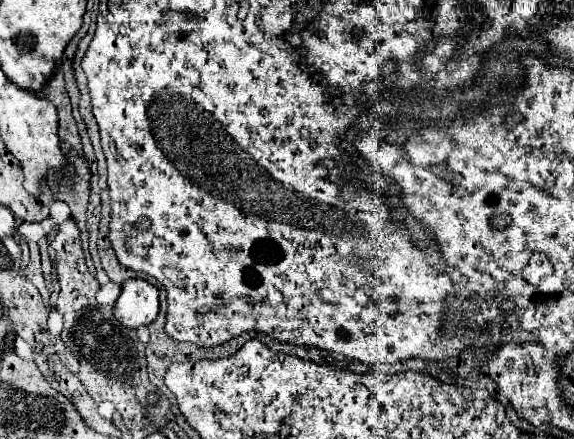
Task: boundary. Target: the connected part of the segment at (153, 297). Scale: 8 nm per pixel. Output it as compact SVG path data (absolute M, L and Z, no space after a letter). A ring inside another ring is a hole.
M127 279L121 285L121 295L115 301L115 319L129 329L149 325L159 313L159 291L143 279Z

